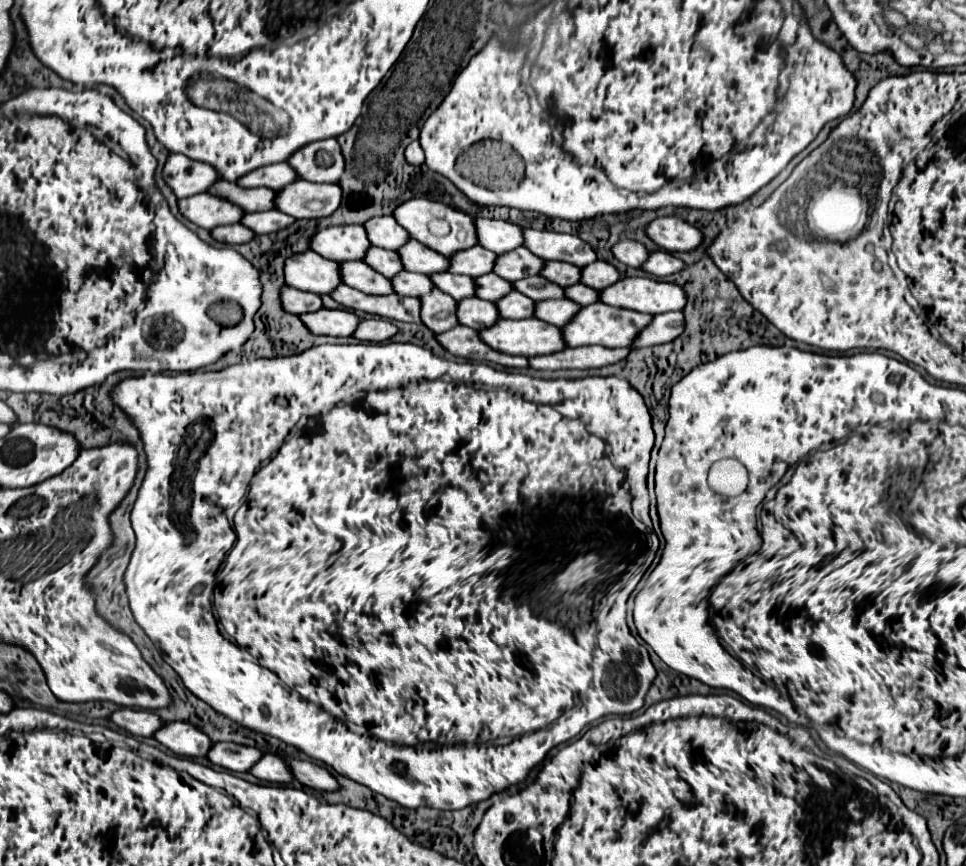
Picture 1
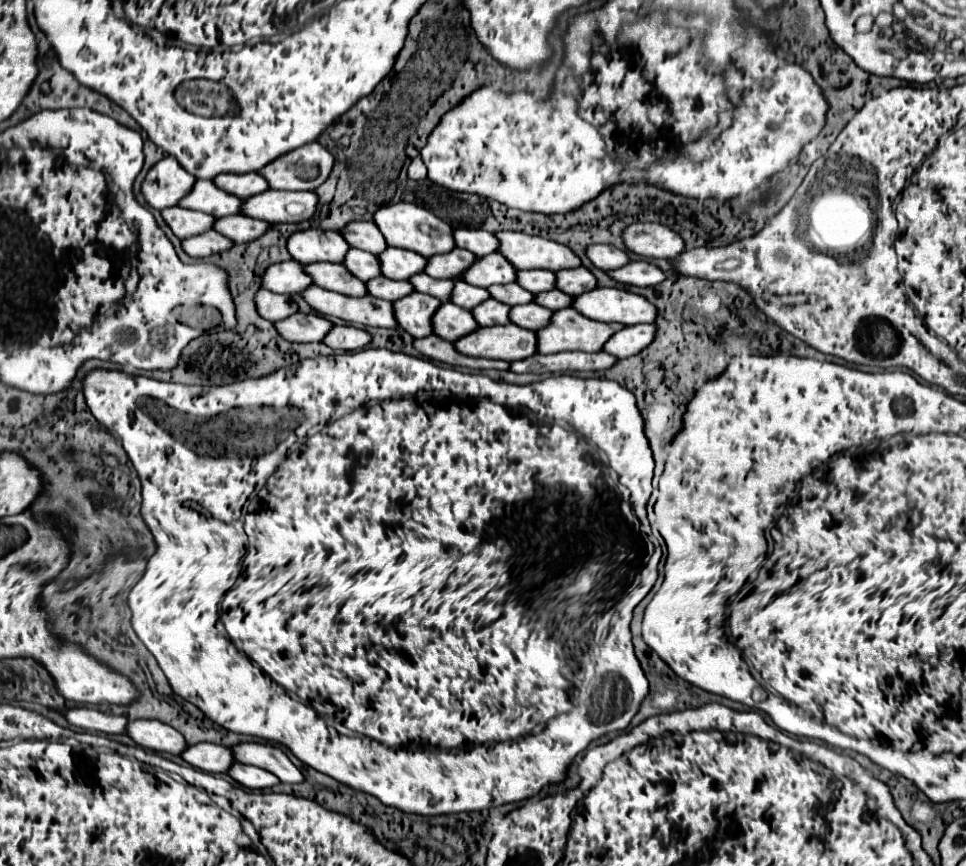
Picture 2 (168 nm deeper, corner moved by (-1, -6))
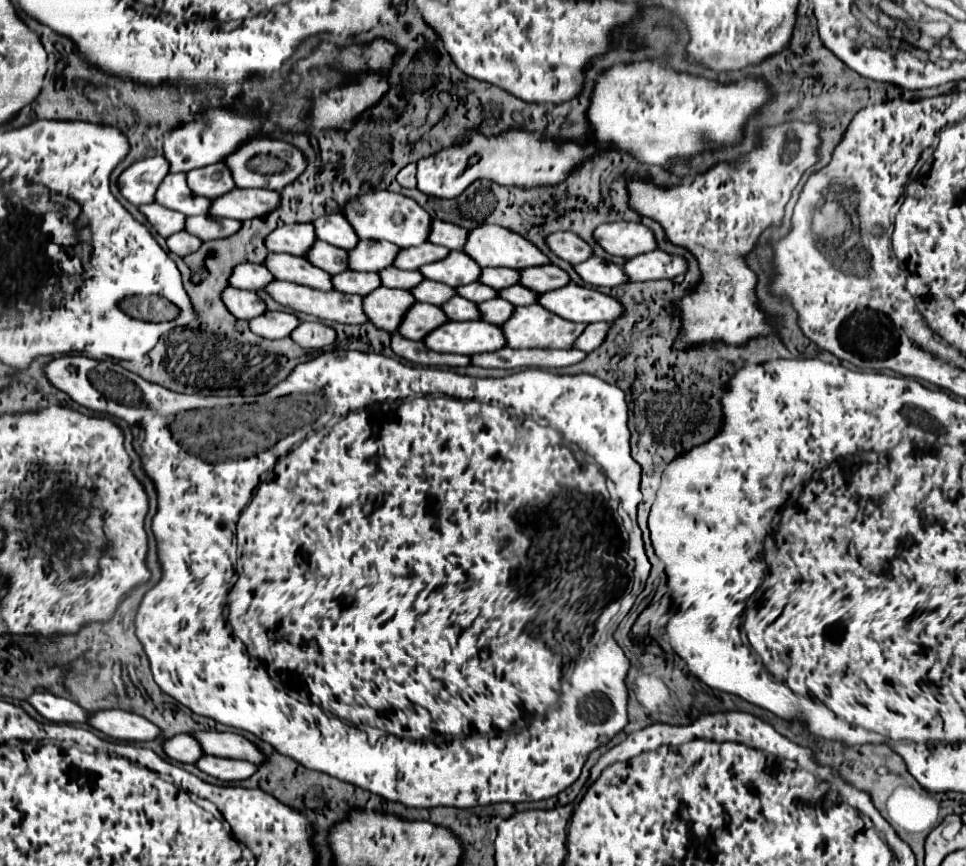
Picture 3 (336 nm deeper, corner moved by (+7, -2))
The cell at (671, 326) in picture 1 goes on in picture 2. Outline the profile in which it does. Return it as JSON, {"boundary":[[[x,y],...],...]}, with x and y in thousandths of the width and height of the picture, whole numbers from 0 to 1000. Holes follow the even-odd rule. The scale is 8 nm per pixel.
{"boundary":[[[660,374],[660,376],[648,376],[631,395],[627,395],[625,404],[636,409],[638,413],[650,413],[660,409],[663,404],[671,402],[679,390],[681,376],[679,374]]]}

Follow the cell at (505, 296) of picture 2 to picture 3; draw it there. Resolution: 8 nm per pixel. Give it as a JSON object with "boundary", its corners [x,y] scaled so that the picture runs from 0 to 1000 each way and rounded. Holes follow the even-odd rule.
{"boundary":[[[489,326],[489,328],[482,328],[482,330],[474,330],[472,333],[472,339],[487,346],[487,349],[501,349],[501,346],[507,346],[507,344],[513,344],[516,337],[513,335],[507,335],[507,330],[499,330],[497,326]]]}

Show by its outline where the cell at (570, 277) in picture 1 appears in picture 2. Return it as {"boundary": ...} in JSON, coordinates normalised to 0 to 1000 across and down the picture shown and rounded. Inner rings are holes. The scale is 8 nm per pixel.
{"boundary":[[[538,312],[536,328],[551,339],[569,337],[576,333],[576,316],[571,312]]]}

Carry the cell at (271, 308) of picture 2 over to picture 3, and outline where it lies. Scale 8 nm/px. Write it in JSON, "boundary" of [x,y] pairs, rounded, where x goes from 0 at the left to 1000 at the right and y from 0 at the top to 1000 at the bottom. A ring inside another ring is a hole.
{"boundary":[[[236,330],[230,337],[230,349],[236,356],[236,360],[246,370],[261,370],[267,363],[275,360],[273,349],[265,342],[265,337],[259,337],[259,335],[246,335]]]}

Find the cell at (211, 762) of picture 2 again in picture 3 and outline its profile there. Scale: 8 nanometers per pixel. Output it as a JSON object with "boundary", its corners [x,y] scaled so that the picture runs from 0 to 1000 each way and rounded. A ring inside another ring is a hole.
{"boundary":[[[184,848],[168,859],[168,866],[174,875],[188,880],[188,882],[201,882],[209,873],[209,864],[197,848]]]}

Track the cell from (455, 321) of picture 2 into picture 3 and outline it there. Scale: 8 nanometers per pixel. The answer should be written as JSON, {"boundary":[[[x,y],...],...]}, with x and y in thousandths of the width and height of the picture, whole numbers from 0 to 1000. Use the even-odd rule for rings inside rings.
{"boundary":[[[429,349],[420,358],[420,363],[418,363],[418,367],[416,367],[416,372],[414,372],[414,376],[412,376],[410,383],[416,390],[437,393],[445,381],[449,381],[451,376],[455,376],[460,370],[462,367],[460,367],[460,363],[455,360],[453,353]]]}

